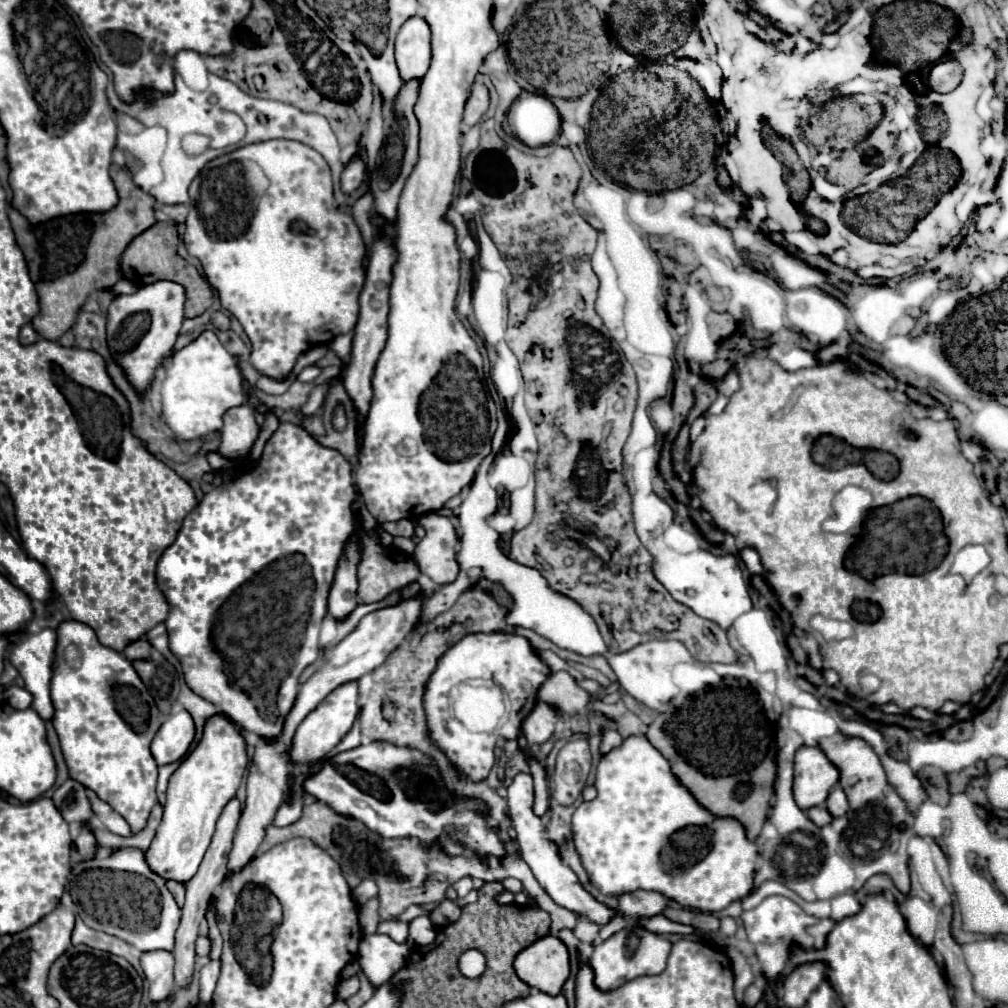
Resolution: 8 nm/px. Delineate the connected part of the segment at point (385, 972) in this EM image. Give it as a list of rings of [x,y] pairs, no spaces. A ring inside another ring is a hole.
[[[369,934],[361,940],[359,946],[359,965],[373,986],[379,986],[393,978],[399,972],[411,954],[407,942],[397,944],[385,934]]]

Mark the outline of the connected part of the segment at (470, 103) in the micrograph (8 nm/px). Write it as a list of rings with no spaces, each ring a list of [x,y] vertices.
[[[475,80],[473,88],[471,88],[471,94],[467,98],[467,104],[465,104],[465,114],[463,114],[463,122],[467,126],[473,126],[481,120],[481,116],[487,112],[487,106],[489,106],[489,90],[483,82]]]

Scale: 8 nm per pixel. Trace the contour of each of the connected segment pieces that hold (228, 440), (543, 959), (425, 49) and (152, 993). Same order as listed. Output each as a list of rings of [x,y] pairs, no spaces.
[[[235,406],[227,410],[223,416],[223,436],[221,436],[221,454],[227,458],[241,458],[249,454],[257,434],[259,426],[255,422],[255,412],[251,406]]]
[[[543,936],[515,958],[517,976],[545,994],[557,996],[569,978],[569,954],[555,936]]]
[[[411,16],[395,38],[395,58],[403,80],[421,78],[431,60],[429,26],[421,16]]]
[[[165,950],[145,952],[141,956],[141,968],[145,978],[149,980],[149,1000],[153,1004],[167,1000],[175,992],[173,964],[175,964],[173,954]]]

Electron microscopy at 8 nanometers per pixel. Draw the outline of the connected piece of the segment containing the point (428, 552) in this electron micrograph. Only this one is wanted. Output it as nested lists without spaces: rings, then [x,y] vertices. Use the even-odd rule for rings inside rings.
[[[425,514],[421,520],[425,536],[419,540],[413,558],[417,560],[423,574],[427,574],[435,584],[443,586],[457,578],[459,566],[455,560],[457,534],[449,518],[439,514]]]

